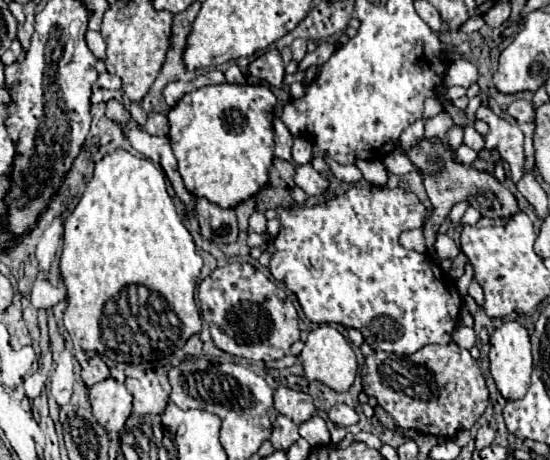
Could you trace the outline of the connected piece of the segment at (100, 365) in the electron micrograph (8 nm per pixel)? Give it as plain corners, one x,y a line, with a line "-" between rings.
93,356
93,358
87,360
87,364
83,366
81,378
83,378
83,382
85,382
87,386
93,386
93,384
109,378
109,368
107,368
107,364
101,360
101,356

